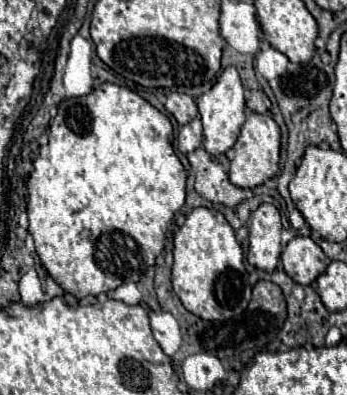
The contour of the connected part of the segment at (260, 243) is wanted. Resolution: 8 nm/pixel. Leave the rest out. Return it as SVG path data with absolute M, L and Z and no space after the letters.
M260 204L256 212L252 212L248 220L250 230L250 246L248 246L248 262L264 272L274 272L278 266L278 258L282 252L282 224L280 214L272 204Z

